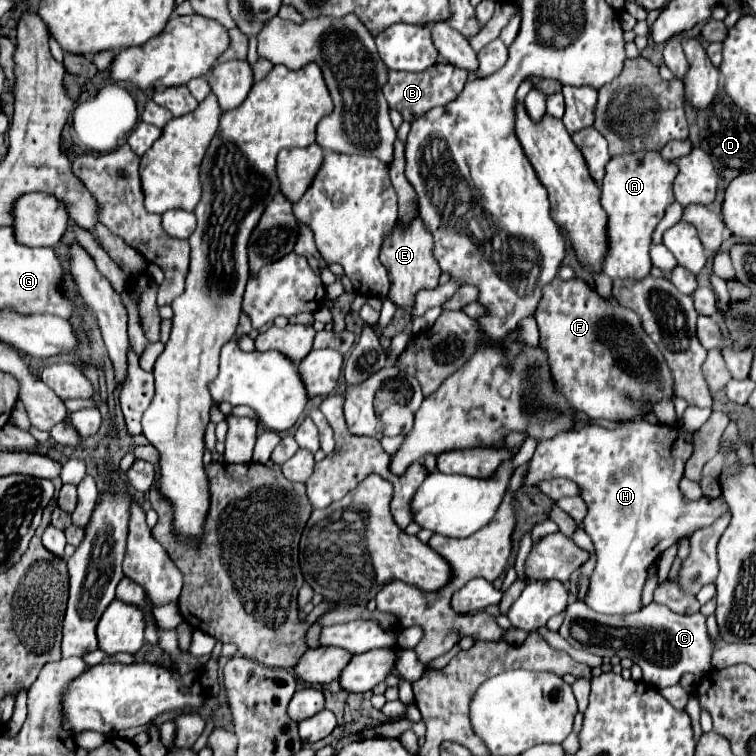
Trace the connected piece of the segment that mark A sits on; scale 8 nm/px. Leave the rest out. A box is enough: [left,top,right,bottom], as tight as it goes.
[602,151,678,279]

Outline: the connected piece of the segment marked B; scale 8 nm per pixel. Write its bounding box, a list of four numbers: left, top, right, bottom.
[384,63,466,121]

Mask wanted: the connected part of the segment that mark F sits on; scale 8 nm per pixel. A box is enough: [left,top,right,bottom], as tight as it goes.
[534,279,672,419]

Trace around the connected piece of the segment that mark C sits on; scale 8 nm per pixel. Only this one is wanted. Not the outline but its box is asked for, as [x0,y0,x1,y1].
[558,603,716,689]

